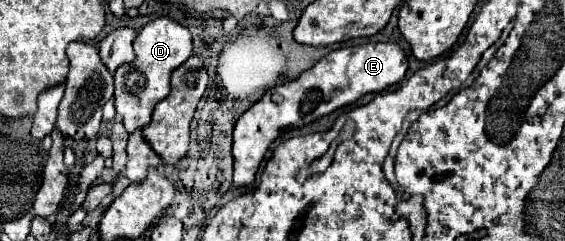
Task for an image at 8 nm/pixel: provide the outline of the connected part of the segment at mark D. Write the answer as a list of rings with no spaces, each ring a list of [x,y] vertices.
[[[158,18],[138,32],[134,40],[134,52],[136,60],[122,64],[114,72],[116,118],[126,126],[128,132],[144,128],[150,122],[156,102],[164,100],[170,94],[170,74],[192,56],[192,36],[182,24],[170,18]]]

